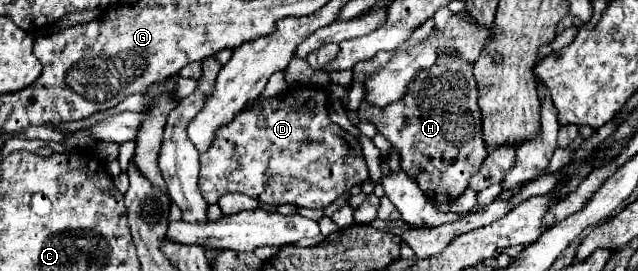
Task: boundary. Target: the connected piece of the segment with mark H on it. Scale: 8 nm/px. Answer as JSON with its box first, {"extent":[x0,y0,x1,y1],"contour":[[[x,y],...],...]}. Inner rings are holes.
{"extent":[358,58,488,204],"contour":[[[446,58],[446,62],[438,62],[438,66],[430,70],[422,70],[402,102],[396,102],[386,110],[374,110],[374,106],[362,104],[358,116],[360,120],[376,124],[378,132],[392,146],[398,146],[402,170],[416,180],[418,188],[432,202],[448,204],[468,188],[468,180],[480,170],[488,156],[482,142],[476,98],[478,90],[472,66]]]}

